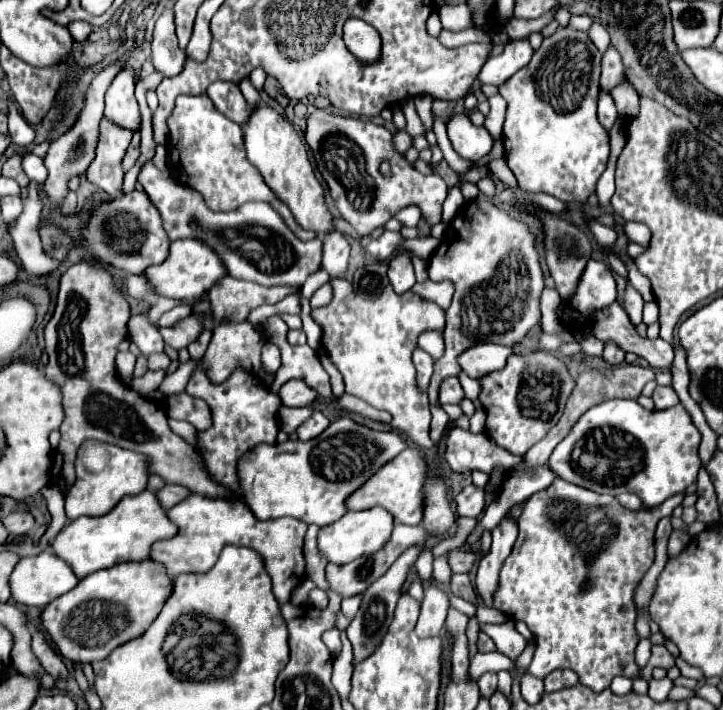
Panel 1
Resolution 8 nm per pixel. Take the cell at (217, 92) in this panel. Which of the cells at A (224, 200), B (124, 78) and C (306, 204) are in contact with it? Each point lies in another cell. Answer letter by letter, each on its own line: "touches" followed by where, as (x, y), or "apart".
A: touches (221, 111)
B: apart
C: touches (247, 117)

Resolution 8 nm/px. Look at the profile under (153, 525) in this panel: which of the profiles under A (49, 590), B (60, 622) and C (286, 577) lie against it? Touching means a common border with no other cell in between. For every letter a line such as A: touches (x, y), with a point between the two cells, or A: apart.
A: touches (66, 562)
B: touches (115, 565)
C: touches (167, 538)

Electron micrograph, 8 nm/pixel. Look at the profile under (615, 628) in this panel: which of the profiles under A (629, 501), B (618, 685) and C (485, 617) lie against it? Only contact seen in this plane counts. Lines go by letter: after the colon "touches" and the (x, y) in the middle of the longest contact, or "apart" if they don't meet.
A: touches (627, 507)
B: touches (620, 675)
C: touches (501, 610)

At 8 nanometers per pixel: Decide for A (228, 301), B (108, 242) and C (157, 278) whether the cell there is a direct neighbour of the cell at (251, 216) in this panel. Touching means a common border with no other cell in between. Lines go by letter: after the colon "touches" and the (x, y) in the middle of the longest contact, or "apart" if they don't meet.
A: touches (261, 284)
B: touches (159, 214)
C: touches (207, 245)

